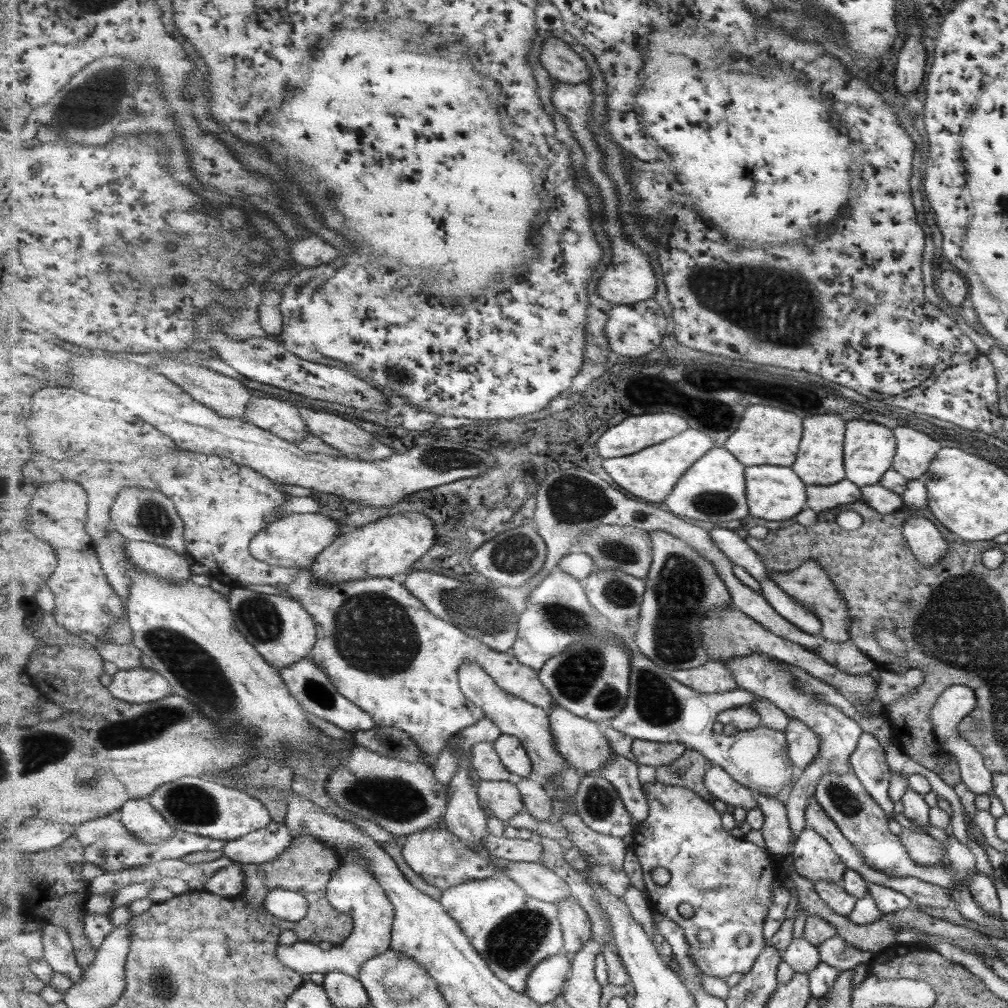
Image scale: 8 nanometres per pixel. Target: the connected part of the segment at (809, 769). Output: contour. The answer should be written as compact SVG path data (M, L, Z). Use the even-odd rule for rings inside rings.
M756 652L747 656L728 658L723 663L731 671L739 688L768 698L790 717L803 721L803 724L806 724L807 728L813 729L818 736L821 750L805 768L797 770L797 778L794 783L785 787L780 795L781 801L785 802L788 809L791 830L796 835L795 838L799 838L799 834L807 828L805 818L807 798L814 795L815 785L823 775L830 772L843 774L850 770L849 758L857 746L858 736L862 734L863 729L853 717L847 716L836 707L799 693L795 683L793 683L795 675L790 671L790 665L782 660L777 660L774 656Z

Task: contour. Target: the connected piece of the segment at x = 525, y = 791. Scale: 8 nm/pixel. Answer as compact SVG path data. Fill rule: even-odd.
M528 776L520 778L517 785L523 796L523 803L527 806L526 810L539 821L549 819L553 812L554 798L544 784L534 776Z

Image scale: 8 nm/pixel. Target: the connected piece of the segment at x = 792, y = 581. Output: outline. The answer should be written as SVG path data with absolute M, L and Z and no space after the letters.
M804 560L799 568L791 572L774 572L772 576L787 594L798 599L798 602L808 608L812 608L812 612L819 619L821 626L817 635L831 642L843 642L848 639L847 628L849 628L850 616L848 616L846 602L840 592L835 590L828 575L814 560Z

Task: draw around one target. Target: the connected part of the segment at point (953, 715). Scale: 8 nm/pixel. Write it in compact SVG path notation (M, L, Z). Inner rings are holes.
M952 684L941 691L941 694L935 699L933 706L930 708L930 723L932 730L940 747L955 760L958 766L960 782L973 795L985 795L991 791L992 780L991 771L983 764L982 756L969 743L966 738L962 738L958 732L959 726L965 720L965 716L975 706L974 694L971 688L962 684Z

